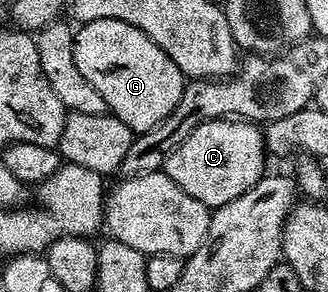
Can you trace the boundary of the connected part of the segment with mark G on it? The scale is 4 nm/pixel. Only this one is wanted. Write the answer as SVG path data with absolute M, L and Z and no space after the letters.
M92 20L83 22L77 27L74 35L74 59L76 68L84 75L84 80L104 96L109 113L116 115L135 135L143 134L146 130L156 128L180 104L180 96L184 92L187 79L172 64L172 56L153 42L143 30L132 24L124 24L124 20Z

